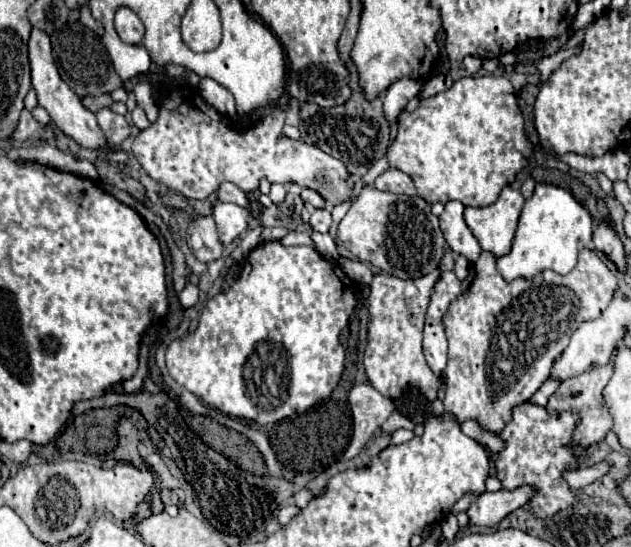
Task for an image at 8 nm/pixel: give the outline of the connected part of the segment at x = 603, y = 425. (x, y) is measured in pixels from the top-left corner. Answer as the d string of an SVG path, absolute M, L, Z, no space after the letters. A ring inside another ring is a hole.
M603 365L603 367L593 367L589 371L585 371L583 375L579 377L573 377L573 379L567 379L559 385L559 389L549 397L545 409L551 413L551 415L559 415L563 411L571 411L571 413L577 413L581 419L579 423L575 425L575 431L573 431L573 439L571 443L573 445L579 445L579 447L589 447L589 445L597 445L605 435L607 431L611 429L611 415L607 411L607 405L603 401L603 395L601 391L605 389L607 381L611 379L611 373L613 373L613 367L611 365Z

